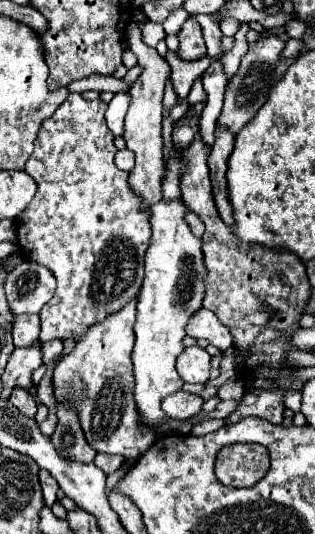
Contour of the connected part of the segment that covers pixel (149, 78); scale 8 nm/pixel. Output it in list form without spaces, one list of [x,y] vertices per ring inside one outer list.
[[[137,26],[126,30],[124,38],[129,43],[129,49],[137,55],[139,65],[143,65],[143,73],[131,87],[131,105],[125,115],[125,135],[123,139],[127,141],[127,149],[131,149],[137,157],[135,167],[129,171],[129,185],[131,191],[141,199],[139,209],[147,209],[153,203],[163,199],[161,193],[161,175],[163,175],[163,139],[161,139],[161,113],[163,113],[163,89],[165,81],[171,75],[171,67],[165,59],[159,57],[159,53],[145,45],[141,39],[141,29]]]

